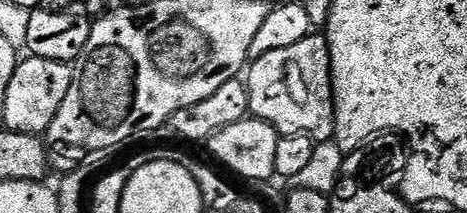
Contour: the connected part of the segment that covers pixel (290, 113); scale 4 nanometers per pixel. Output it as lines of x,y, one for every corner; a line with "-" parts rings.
309,35
291,47
269,51
262,59
251,62
246,69
248,112
259,121
270,123
281,137
306,135
311,141
331,141
336,135
336,104
332,94
332,68
327,36

